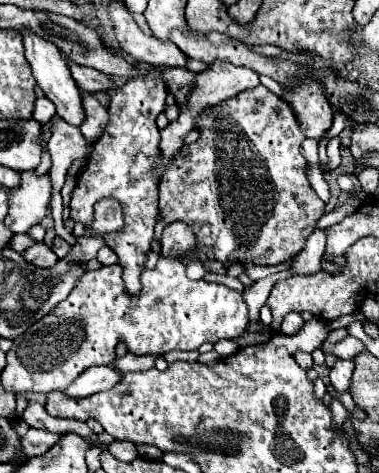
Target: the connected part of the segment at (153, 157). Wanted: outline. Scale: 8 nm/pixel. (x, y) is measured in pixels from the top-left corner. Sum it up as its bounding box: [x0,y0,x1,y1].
[70,73,166,295]

